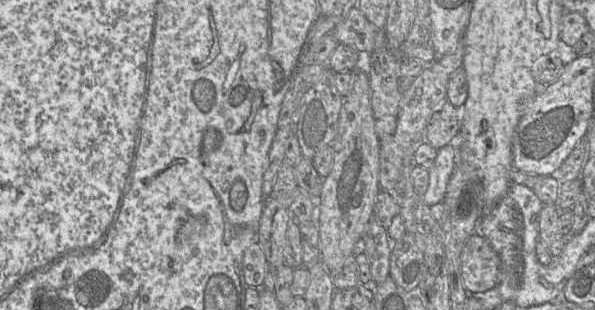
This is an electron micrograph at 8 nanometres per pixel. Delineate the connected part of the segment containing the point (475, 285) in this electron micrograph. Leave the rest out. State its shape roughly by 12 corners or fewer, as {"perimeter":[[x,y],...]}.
{"perimeter":[[471,234],[461,252],[468,294],[499,281],[500,258]]}

